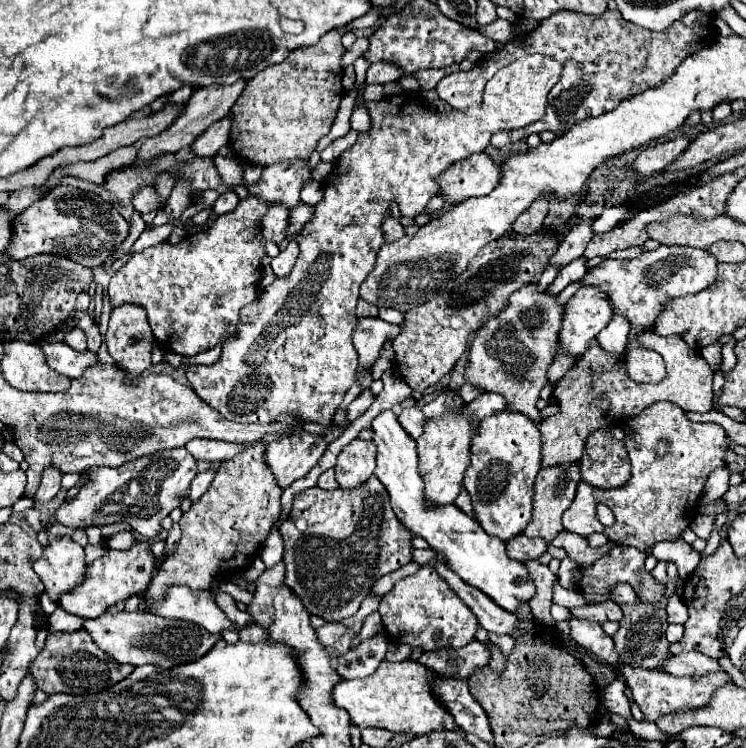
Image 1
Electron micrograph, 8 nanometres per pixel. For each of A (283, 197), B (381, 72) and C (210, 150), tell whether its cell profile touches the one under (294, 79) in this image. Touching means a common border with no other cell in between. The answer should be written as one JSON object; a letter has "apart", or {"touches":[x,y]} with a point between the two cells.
{"A":{"touches":[285,162]},"B":"apart","C":{"touches":[230,126]}}

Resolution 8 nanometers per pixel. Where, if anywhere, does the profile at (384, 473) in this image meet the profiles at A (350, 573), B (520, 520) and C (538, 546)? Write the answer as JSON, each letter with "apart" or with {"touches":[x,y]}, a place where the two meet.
{"A":{"touches":[391,505]},"B":{"touches":[488,532]},"C":{"touches":[509,556]}}

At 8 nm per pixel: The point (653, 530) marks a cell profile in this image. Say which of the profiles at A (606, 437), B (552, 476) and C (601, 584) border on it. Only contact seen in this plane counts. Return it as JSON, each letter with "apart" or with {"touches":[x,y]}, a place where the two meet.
{"A":{"touches":[630,468]},"B":{"touches":[569,505]},"C":{"touches":[632,546]}}

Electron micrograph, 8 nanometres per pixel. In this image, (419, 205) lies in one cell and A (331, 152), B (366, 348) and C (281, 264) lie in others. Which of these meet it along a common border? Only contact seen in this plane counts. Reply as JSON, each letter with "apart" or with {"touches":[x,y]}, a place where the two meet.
{"A":{"touches":[350,146]},"B":{"touches":[355,349]},"C":{"touches":[295,259]}}

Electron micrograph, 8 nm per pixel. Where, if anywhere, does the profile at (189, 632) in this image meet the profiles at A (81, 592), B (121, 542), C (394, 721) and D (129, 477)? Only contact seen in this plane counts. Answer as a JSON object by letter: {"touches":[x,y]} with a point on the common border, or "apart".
{"A":{"touches":[97,617]},"B":"apart","C":"apart","D":"apart"}

